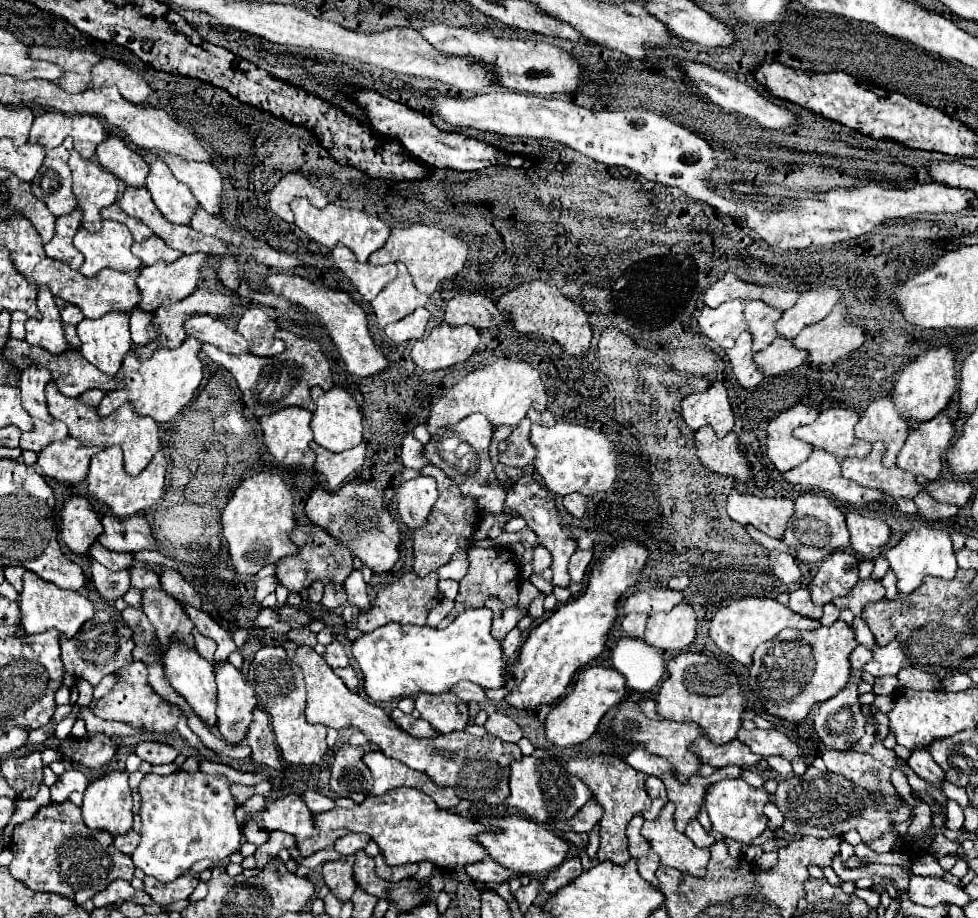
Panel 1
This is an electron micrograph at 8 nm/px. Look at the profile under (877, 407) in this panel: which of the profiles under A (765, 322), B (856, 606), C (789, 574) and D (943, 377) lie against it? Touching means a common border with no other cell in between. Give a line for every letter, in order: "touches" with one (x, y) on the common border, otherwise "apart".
A: apart
B: apart
C: apart
D: touches (899, 414)

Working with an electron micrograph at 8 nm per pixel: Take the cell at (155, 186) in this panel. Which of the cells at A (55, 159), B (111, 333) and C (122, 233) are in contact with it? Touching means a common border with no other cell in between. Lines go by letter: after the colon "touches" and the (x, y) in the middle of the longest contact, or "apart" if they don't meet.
A: apart
B: apart
C: apart

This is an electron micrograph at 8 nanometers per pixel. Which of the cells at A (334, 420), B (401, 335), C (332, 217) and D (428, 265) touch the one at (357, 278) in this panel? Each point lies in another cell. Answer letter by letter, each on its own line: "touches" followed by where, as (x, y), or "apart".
A: apart
B: apart
C: touches (351, 251)
D: touches (380, 264)

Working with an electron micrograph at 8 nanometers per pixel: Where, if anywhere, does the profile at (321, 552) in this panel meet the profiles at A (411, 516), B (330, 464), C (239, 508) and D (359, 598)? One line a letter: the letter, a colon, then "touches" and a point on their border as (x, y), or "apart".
A: apart
B: apart
C: touches (290, 555)
D: touches (347, 578)

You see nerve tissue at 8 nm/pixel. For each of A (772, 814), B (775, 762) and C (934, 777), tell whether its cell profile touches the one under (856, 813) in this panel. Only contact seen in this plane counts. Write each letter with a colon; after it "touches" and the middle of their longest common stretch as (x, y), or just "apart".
A: touches (779, 811)
B: touches (785, 776)
C: apart

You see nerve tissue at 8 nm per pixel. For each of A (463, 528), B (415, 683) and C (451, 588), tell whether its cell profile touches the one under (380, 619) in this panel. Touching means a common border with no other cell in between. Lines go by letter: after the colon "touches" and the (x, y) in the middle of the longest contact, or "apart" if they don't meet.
A: touches (424, 575)
B: touches (395, 621)
C: touches (439, 589)

